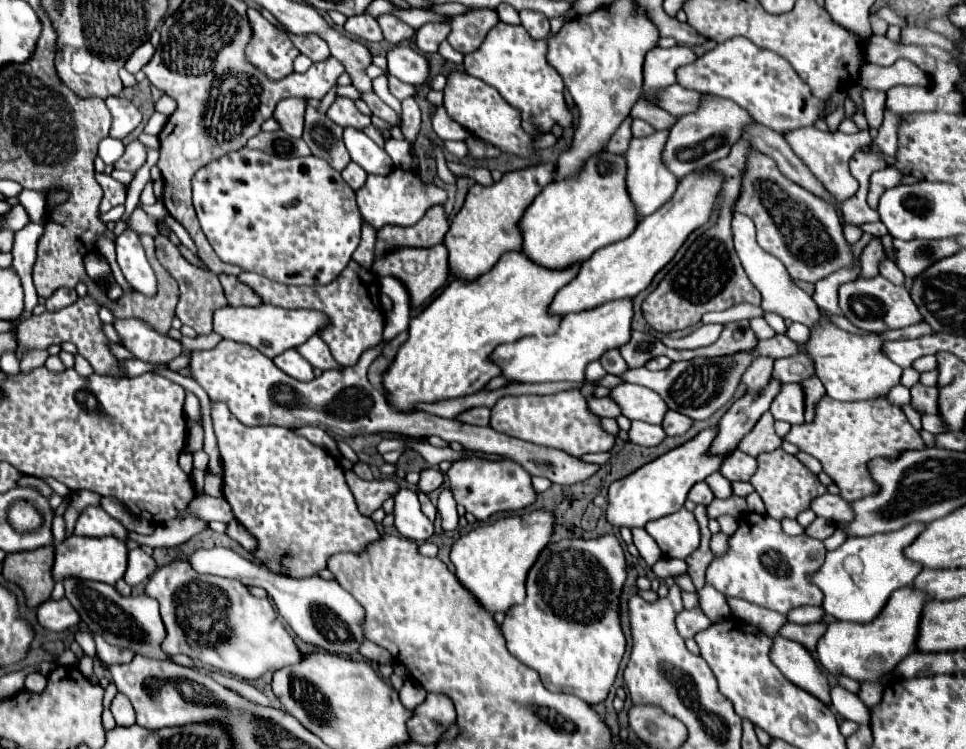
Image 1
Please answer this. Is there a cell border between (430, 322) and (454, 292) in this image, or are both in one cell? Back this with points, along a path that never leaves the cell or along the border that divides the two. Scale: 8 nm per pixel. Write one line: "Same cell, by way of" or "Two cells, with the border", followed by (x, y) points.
Same cell, by way of (439, 307)

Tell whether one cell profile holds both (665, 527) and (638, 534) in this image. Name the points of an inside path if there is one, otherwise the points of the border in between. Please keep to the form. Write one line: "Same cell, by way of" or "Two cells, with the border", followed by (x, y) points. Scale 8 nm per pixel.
Two cells, with the border (645, 528), (645, 531), (649, 533), (649, 535), (655, 540), (655, 543), (657, 543), (657, 545), (659, 546), (659, 549), (661, 549), (662, 556)

